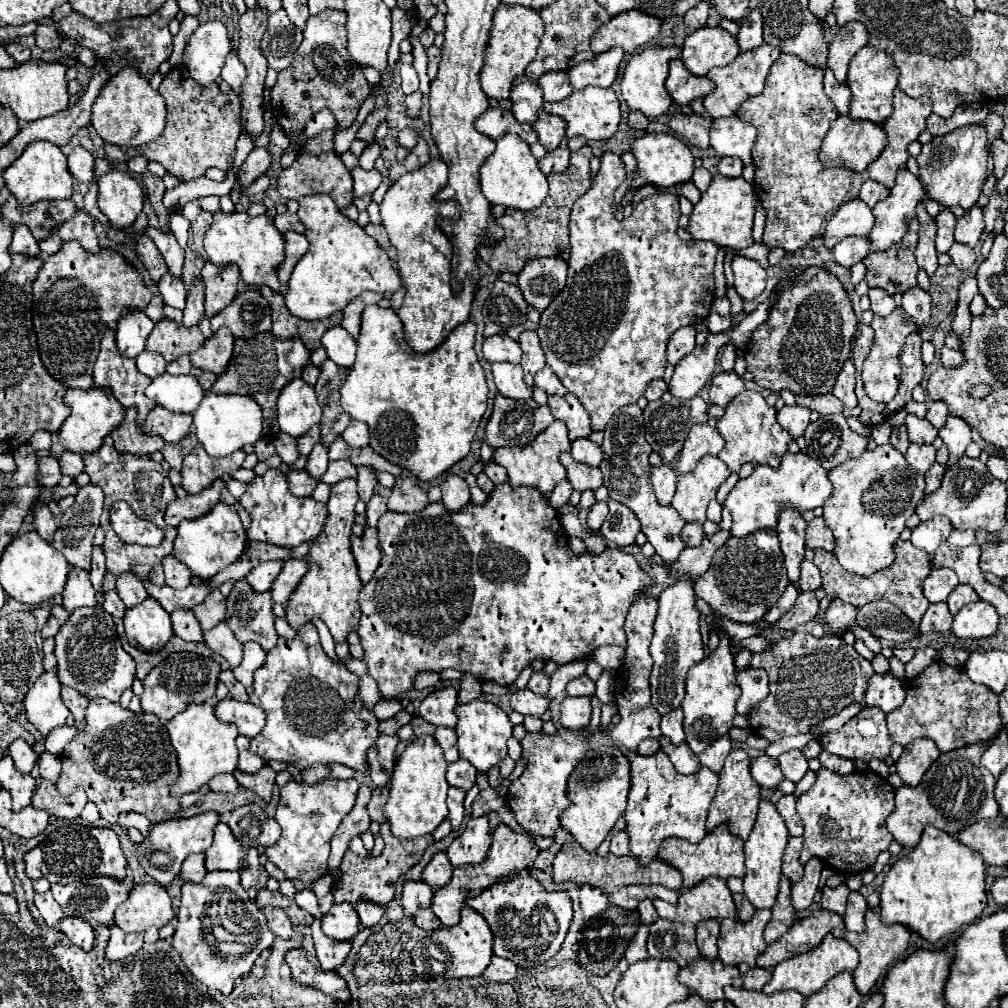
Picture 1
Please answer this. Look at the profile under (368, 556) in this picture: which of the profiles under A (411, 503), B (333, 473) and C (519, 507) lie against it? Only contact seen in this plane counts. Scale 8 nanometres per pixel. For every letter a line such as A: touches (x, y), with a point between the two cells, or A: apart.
A: apart
B: apart
C: touches (380, 555)

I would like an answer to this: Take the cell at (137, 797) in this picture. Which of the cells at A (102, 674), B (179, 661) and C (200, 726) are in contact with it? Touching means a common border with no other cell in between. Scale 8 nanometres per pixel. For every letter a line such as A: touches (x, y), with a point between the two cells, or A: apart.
A: touches (100, 695)
B: touches (154, 715)
C: touches (176, 762)

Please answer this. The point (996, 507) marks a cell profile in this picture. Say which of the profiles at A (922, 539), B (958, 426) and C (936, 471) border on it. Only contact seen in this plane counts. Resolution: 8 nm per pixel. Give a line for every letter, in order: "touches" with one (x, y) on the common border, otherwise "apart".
A: touches (942, 515)
B: touches (956, 462)
C: touches (940, 483)

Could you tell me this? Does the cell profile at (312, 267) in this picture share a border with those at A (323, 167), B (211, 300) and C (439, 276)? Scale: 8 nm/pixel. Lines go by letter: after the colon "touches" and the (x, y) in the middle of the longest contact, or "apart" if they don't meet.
A: touches (326, 195)
B: apart
C: touches (398, 272)

